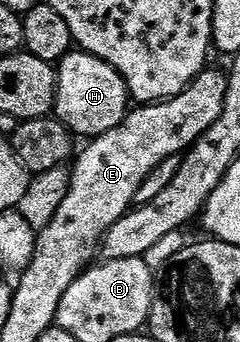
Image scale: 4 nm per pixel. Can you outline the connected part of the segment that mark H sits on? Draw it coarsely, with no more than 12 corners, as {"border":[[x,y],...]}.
{"border":[[71,49],[57,64],[53,114],[103,135],[131,106],[108,61]]}

